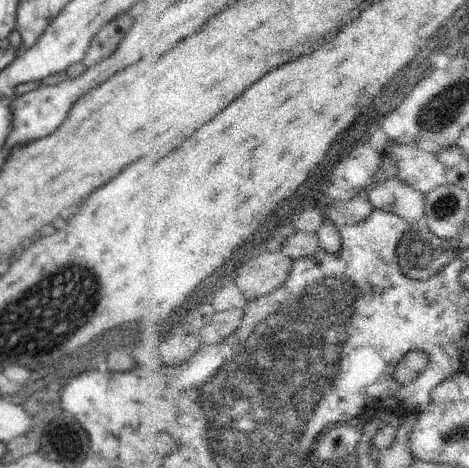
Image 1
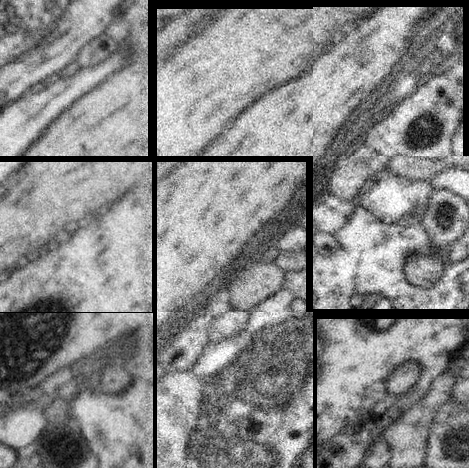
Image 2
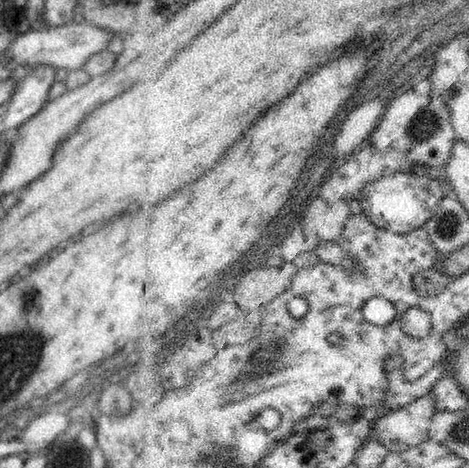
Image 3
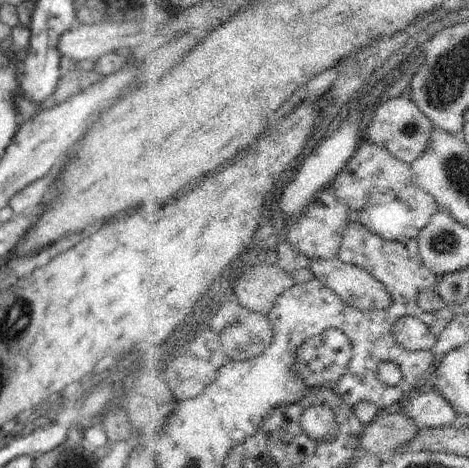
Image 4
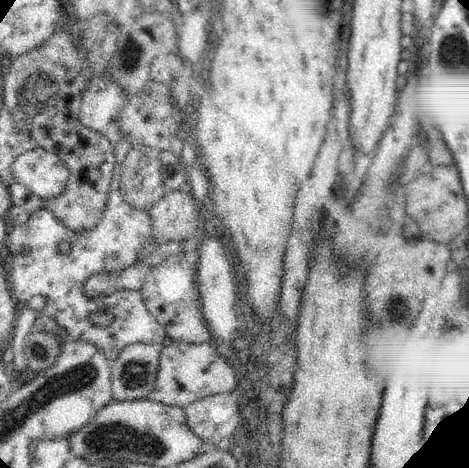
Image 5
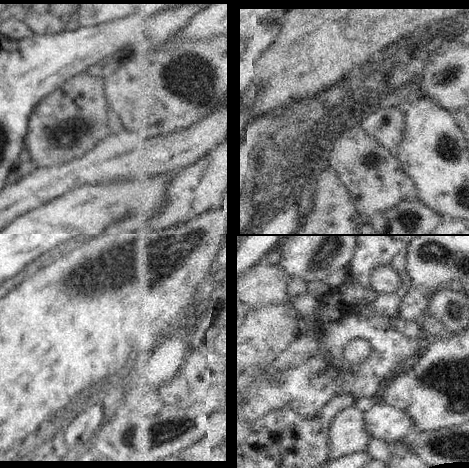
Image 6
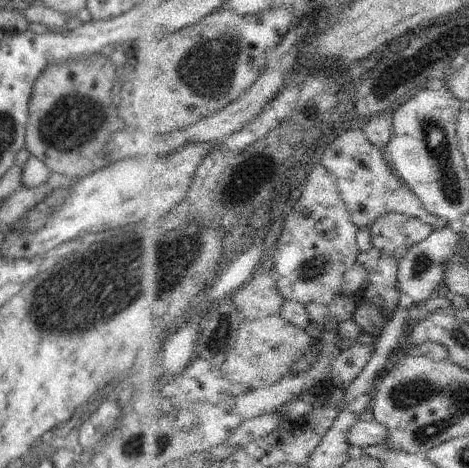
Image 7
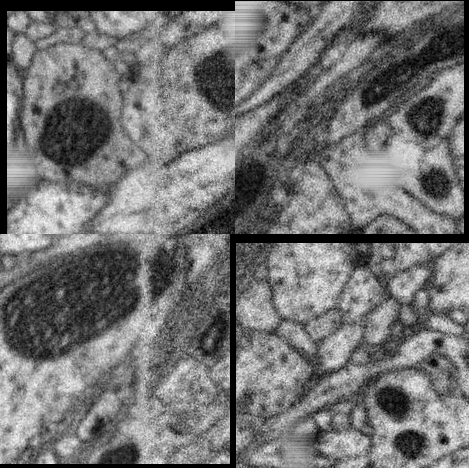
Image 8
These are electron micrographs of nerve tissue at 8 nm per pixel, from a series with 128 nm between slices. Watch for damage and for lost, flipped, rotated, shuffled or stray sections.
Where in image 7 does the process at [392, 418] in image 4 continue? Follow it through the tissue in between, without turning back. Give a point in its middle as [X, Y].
[333, 454]

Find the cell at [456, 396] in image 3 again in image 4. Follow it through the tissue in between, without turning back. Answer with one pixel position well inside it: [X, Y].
[431, 410]

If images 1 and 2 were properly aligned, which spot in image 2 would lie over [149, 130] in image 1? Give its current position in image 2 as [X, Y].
[140, 130]

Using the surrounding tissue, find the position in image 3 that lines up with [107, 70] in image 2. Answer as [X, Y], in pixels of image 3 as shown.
[112, 75]

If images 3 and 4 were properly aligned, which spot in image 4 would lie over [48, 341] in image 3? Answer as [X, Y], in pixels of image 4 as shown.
[52, 336]

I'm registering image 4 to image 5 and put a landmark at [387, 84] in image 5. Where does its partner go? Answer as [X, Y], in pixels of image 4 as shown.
[21, 218]

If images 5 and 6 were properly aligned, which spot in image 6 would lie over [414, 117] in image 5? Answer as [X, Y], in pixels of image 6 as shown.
[20, 188]

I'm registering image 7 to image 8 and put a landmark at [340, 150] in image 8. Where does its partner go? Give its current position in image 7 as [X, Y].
[346, 150]

